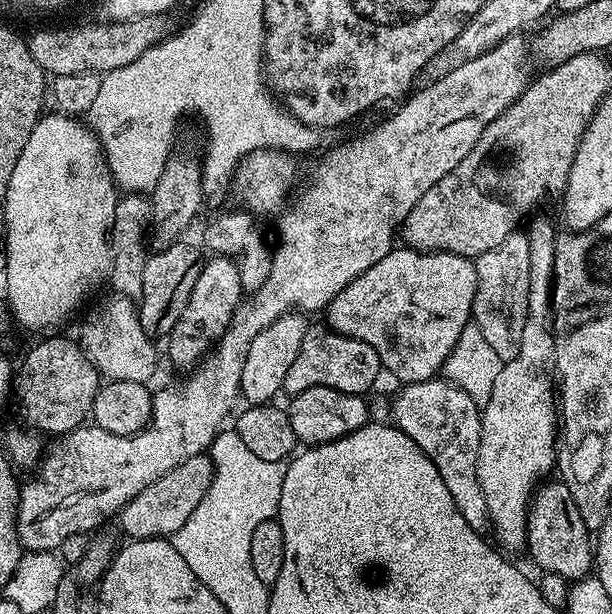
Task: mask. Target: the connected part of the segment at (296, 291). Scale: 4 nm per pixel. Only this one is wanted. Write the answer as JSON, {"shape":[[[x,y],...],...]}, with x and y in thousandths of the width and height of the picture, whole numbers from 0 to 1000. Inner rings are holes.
{"shape":[[[853,55],[832,59],[791,88],[743,103],[737,117],[725,119],[717,130],[706,132],[683,151],[678,148],[668,158],[672,163],[654,171],[626,202],[614,204],[587,228],[562,235],[528,257],[513,300],[503,301],[500,314],[454,358],[454,404],[451,397],[446,406],[444,446],[438,446],[431,466],[389,497],[373,537],[350,562],[343,578],[306,611],[312,612],[299,625],[278,625],[250,640],[245,689],[219,710],[176,707],[176,700],[158,694],[136,694],[106,705],[96,723],[83,730],[80,725],[60,757],[62,775],[52,777],[44,788],[41,783],[33,795],[29,881],[38,894],[78,899],[93,894],[105,876],[118,870],[152,868],[152,860],[163,858],[173,840],[186,832],[188,839],[204,827],[217,808],[248,792],[255,779],[275,772],[275,765],[294,759],[294,752],[328,743],[342,731],[350,712],[364,702],[368,691],[363,689],[369,676],[384,669],[382,656],[391,656],[399,583],[412,550],[418,550],[431,531],[441,531],[451,518],[475,503],[495,511],[525,510],[542,485],[569,466],[569,459],[595,446],[595,440],[614,433],[614,427],[621,427],[621,420],[645,402],[647,379],[673,336],[680,336],[680,329],[686,329],[686,322],[693,322],[693,316],[699,316],[699,309],[706,309],[725,283],[745,277],[745,270],[765,257],[771,238],[778,238],[796,205],[817,192],[817,186],[824,186],[843,160],[850,160],[869,130],[869,78],[856,60]]]}

